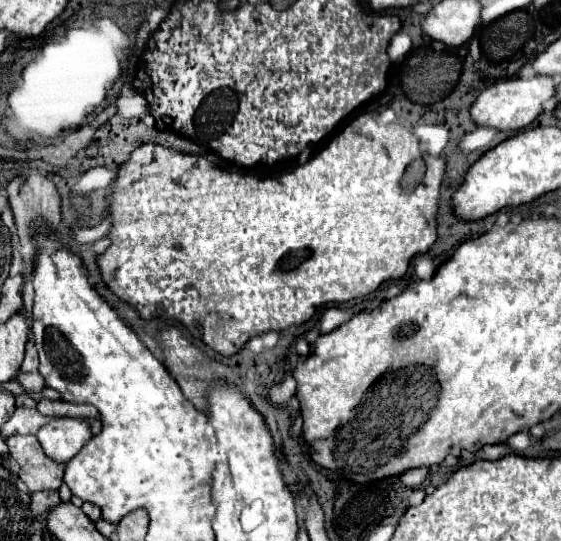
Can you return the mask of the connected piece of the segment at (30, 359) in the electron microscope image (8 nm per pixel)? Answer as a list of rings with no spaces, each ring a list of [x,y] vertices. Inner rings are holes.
[[[33,339],[27,343],[27,353],[25,353],[21,367],[23,367],[23,371],[37,371],[37,367],[39,367],[39,357],[37,357],[37,349],[35,349]]]

